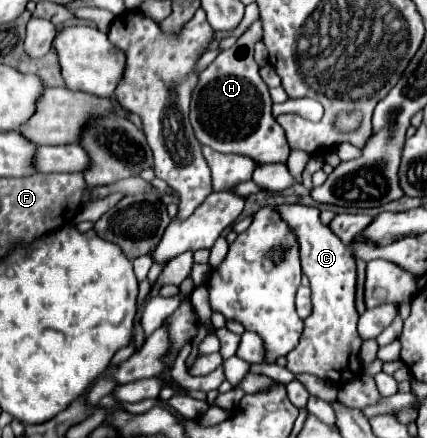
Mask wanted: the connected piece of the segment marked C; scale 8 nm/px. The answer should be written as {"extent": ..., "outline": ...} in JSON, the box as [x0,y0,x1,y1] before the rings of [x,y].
{"extent":[276,204,362,384],"outline":[[[282,204],[276,212],[288,222],[296,242],[300,246],[302,272],[310,280],[312,288],[312,314],[304,320],[304,332],[298,346],[286,356],[286,368],[294,374],[306,372],[330,380],[334,384],[346,384],[360,372],[360,346],[362,340],[356,332],[358,312],[354,306],[356,292],[356,264],[350,246],[342,244],[340,238],[320,222],[320,210],[302,204]]]}

